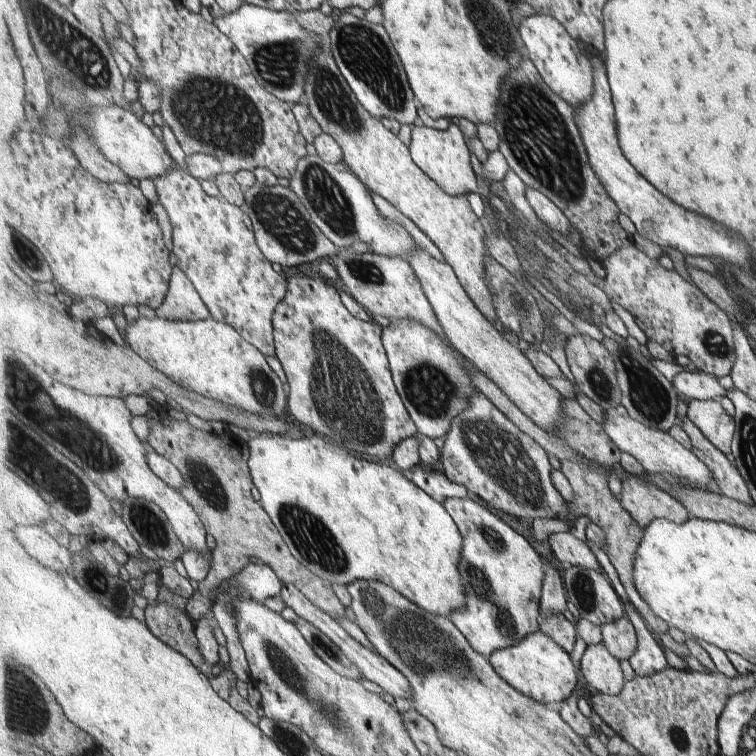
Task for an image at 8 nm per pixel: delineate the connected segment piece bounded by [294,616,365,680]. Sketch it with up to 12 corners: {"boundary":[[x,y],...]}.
{"boundary":[[298,616],[294,625],[337,674],[365,678],[327,634]]}

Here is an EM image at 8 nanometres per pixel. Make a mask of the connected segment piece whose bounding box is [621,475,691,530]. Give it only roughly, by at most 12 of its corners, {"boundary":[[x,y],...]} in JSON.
{"boundary":[[635,475],[622,505],[645,530],[658,518],[685,524],[682,502]]}

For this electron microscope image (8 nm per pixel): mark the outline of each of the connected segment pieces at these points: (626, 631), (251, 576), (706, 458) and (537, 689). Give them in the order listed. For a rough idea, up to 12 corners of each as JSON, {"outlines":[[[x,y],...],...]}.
{"outlines":[[[627,614],[602,625],[602,643],[628,661],[639,644],[638,631]],[[261,560],[229,581],[257,601],[280,595],[282,580]],[[689,416],[692,450],[715,472],[719,491],[755,505],[743,476]],[[551,635],[496,650],[491,666],[515,690],[556,706],[577,687]]]}

